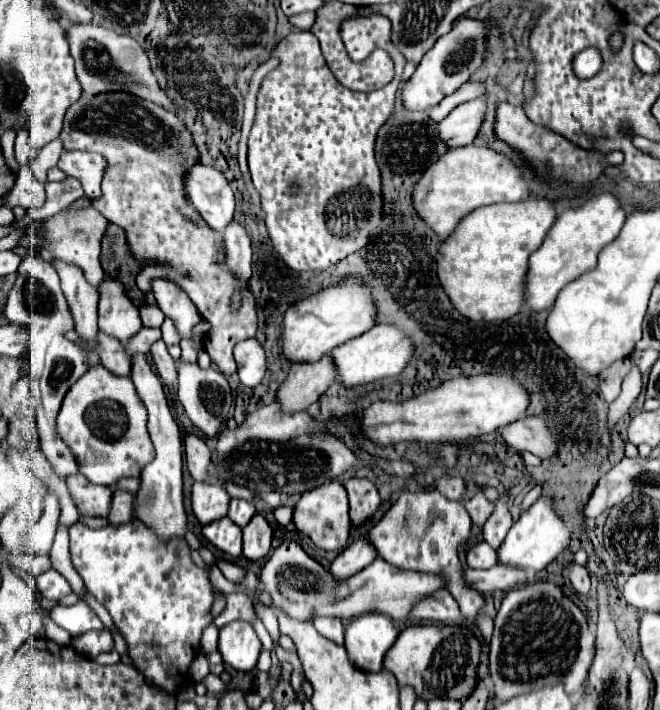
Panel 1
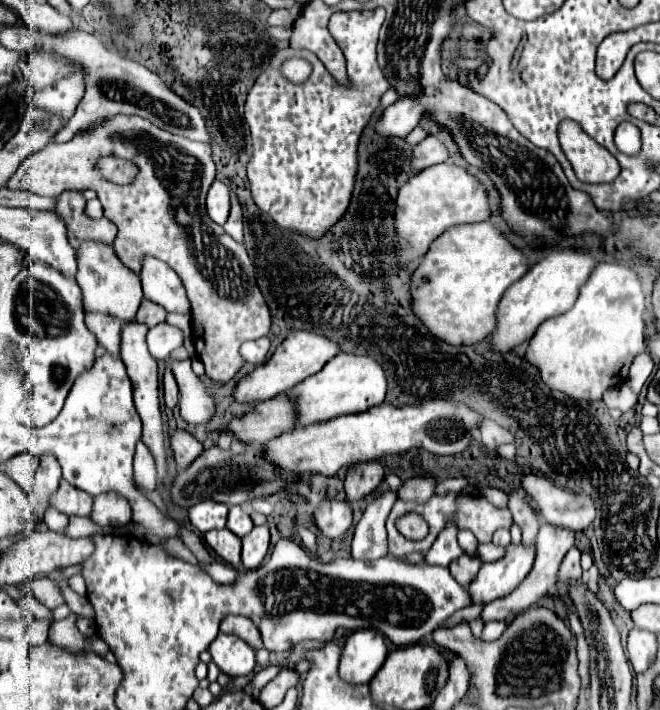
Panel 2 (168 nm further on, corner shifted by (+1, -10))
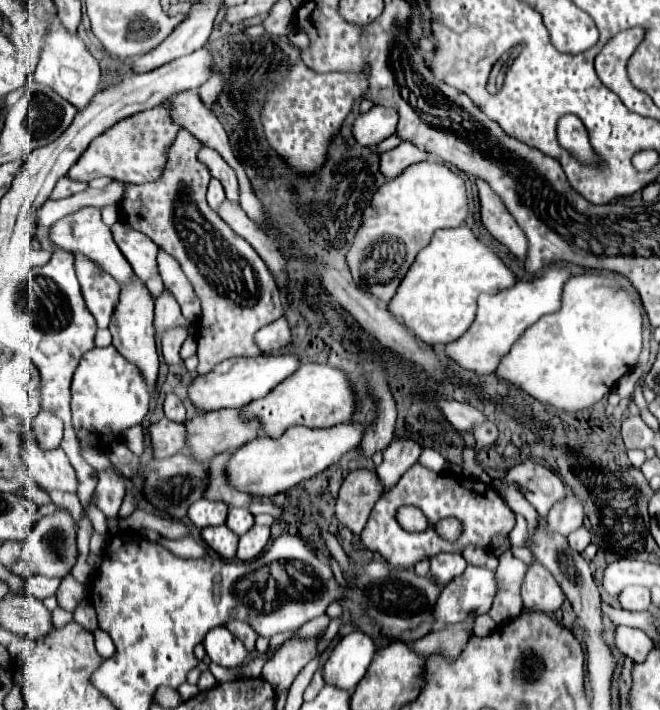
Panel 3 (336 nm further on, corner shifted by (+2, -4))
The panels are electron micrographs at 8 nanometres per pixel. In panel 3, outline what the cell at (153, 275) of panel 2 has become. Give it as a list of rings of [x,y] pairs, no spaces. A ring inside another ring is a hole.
[[[116,222],[112,226],[112,234],[118,248],[130,262],[134,274],[142,282],[148,282],[154,276],[158,276],[158,262],[156,262],[158,246],[150,238],[146,238],[146,234],[128,228],[124,222]]]

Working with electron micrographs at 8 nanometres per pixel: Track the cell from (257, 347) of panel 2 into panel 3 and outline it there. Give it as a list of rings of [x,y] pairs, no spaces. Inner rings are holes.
[[[278,318],[276,322],[264,326],[258,330],[258,334],[254,336],[256,346],[262,350],[262,354],[276,354],[282,346],[286,346],[290,342],[290,328],[286,318]]]

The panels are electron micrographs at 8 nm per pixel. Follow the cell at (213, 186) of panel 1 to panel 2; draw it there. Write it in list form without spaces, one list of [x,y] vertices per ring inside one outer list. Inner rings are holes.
[[[215,180],[209,188],[207,212],[209,212],[211,220],[221,226],[225,224],[225,220],[229,216],[229,188],[221,180]]]

